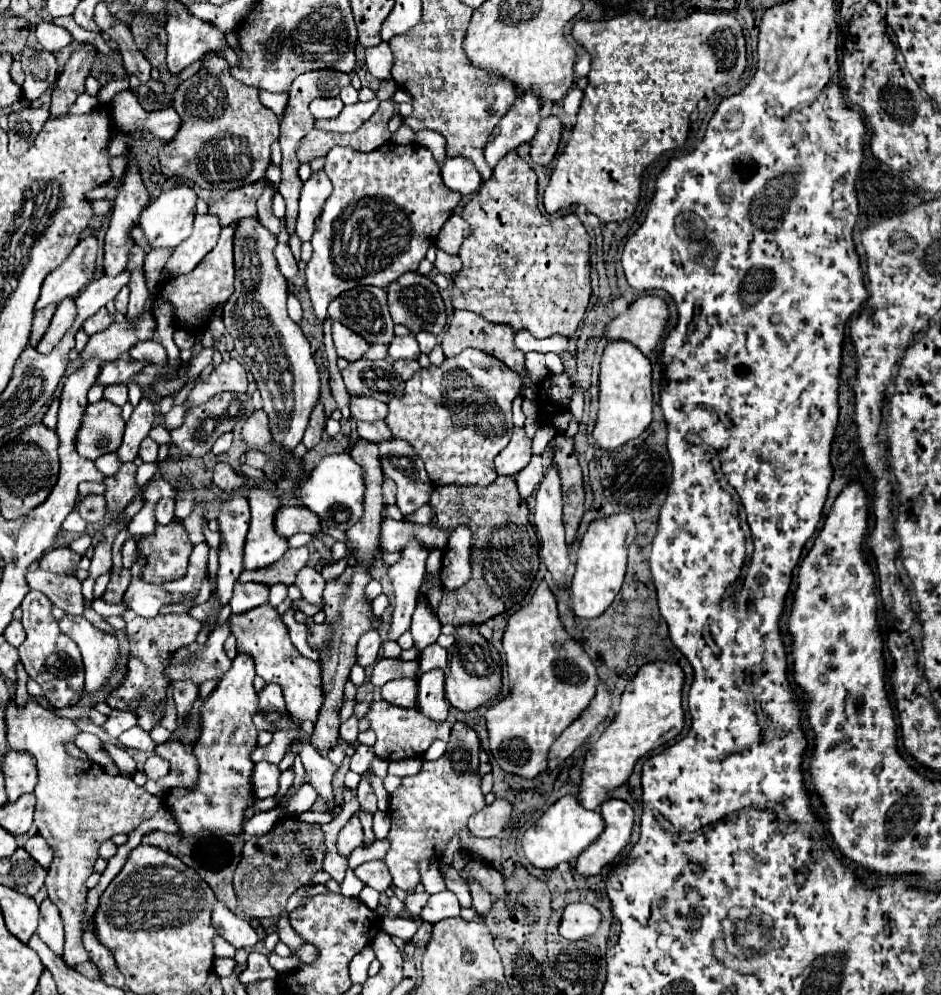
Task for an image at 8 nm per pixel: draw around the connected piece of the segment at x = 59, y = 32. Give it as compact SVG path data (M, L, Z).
M38 22L36 36L38 36L38 42L42 44L42 48L50 50L50 52L62 50L74 42L74 38L70 36L70 32L66 28L50 24L50 22Z

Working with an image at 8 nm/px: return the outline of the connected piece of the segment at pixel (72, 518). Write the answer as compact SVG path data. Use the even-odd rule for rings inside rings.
M78 494L76 504L72 512L66 517L62 524L64 531L73 531L77 533L83 533L86 529L87 522L85 522L78 512L78 504L82 500L82 496Z

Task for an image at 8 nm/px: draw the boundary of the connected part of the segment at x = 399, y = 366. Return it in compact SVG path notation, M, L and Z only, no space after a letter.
M396 360L394 370L400 374L400 378L410 380L420 370L420 364L418 364L418 360Z

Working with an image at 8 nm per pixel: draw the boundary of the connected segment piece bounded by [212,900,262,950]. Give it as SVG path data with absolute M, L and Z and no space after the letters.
M218 900L216 906L212 906L212 926L222 938L226 938L238 950L252 950L262 940L262 936L256 934L248 920L238 918L224 902Z

